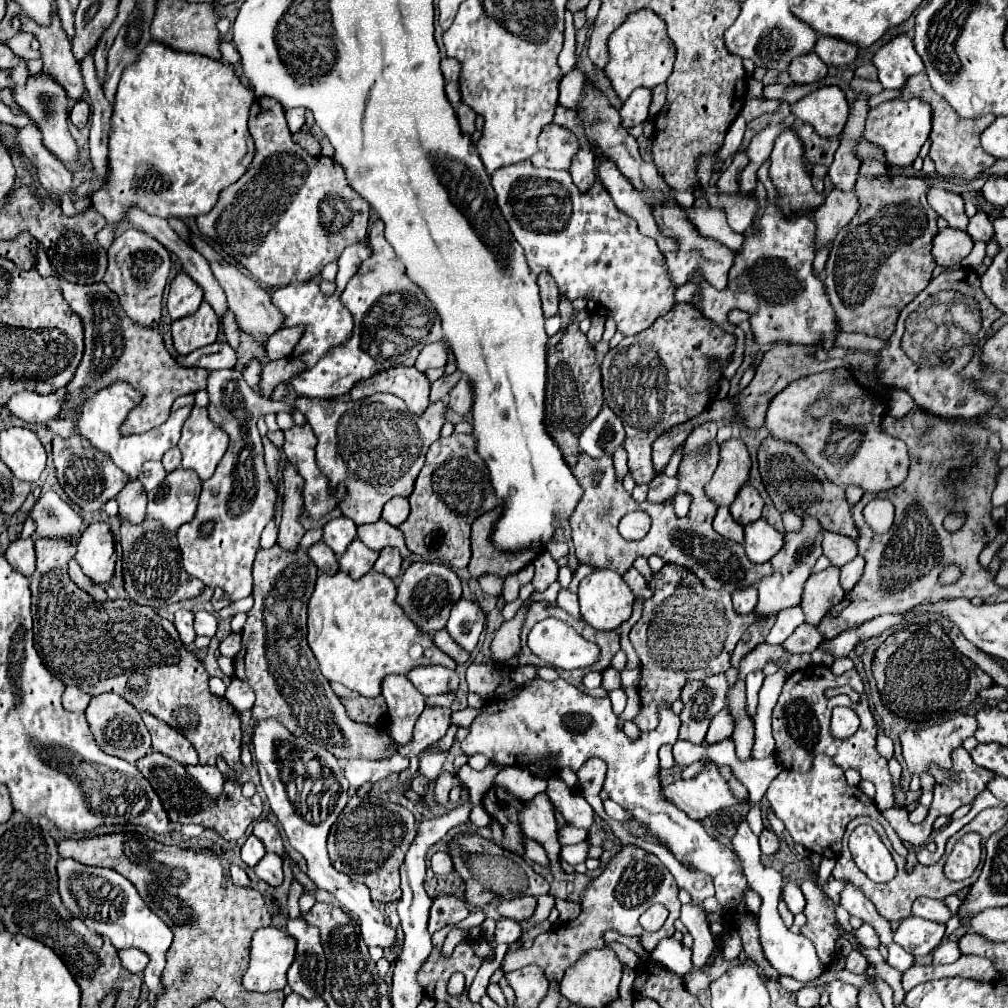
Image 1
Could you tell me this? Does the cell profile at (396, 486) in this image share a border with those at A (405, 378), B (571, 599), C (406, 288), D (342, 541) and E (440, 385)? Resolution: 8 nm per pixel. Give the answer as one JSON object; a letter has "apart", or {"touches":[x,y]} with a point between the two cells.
{"A":{"touches":[398,398]},"B":"apart","C":{"touches":[317,398]},"D":{"touches":[351,519]},"E":{"touches":[437,401]}}

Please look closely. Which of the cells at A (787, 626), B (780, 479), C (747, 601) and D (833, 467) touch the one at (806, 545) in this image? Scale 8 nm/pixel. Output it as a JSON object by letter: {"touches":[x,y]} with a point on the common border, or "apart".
{"A":{"touches":[787,608]},"B":{"touches":[815,518]},"C":{"touches":[757,599]},"D":"apart"}

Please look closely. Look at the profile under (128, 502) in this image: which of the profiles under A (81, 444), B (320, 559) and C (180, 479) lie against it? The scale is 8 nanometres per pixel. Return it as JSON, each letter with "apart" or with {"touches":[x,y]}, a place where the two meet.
{"A":{"touches":[122,488]},"B":"apart","C":{"touches":[146,505]}}

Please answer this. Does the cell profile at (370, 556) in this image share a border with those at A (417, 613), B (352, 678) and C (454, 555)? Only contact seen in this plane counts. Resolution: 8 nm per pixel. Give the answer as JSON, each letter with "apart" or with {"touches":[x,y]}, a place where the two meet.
{"A":"apart","B":{"touches":[351,576]},"C":"apart"}

